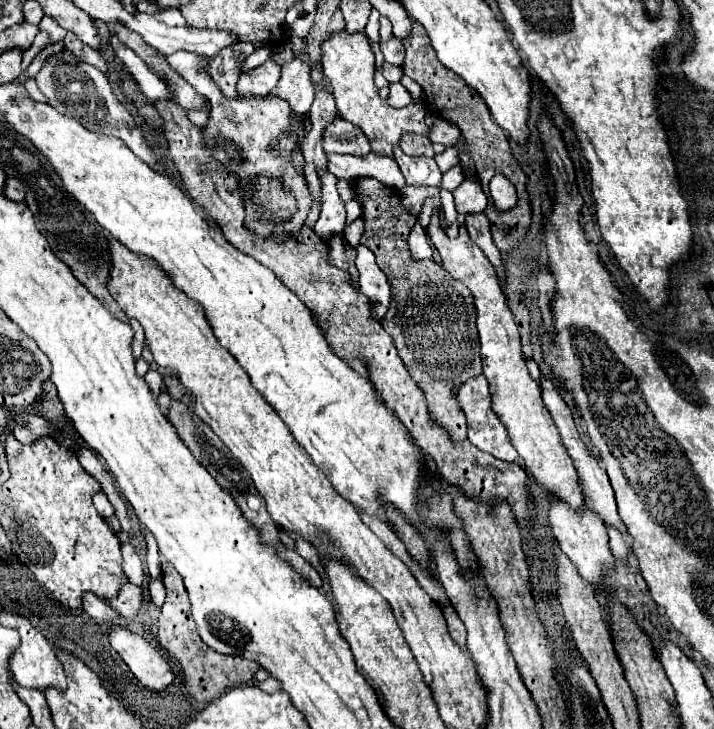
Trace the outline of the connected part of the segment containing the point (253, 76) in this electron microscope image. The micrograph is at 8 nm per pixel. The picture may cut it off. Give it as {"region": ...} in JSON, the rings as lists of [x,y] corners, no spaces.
{"region":[[[267,60],[265,64],[249,70],[237,82],[239,98],[263,98],[263,96],[267,96],[277,86],[279,74],[281,74],[281,66],[277,66],[275,60]]]}

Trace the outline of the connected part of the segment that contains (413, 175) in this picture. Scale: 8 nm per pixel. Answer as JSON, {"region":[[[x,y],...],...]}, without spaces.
{"region":[[[395,148],[395,160],[411,186],[439,186],[441,172],[433,158],[413,158],[403,154],[401,148]]]}

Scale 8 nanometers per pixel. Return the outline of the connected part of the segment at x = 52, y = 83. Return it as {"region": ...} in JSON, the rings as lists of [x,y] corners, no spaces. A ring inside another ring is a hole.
{"region":[[[53,52],[43,62],[41,70],[37,72],[35,82],[37,82],[39,90],[45,94],[47,104],[53,106],[57,112],[79,120],[91,132],[121,138],[129,146],[129,150],[133,150],[149,166],[153,166],[157,162],[157,156],[145,144],[145,140],[141,136],[141,130],[135,126],[133,116],[127,112],[127,108],[123,106],[119,96],[111,90],[111,84],[107,80],[107,76],[103,76],[101,70],[87,64],[83,58],[75,56],[73,52],[71,52],[69,58],[63,58],[59,52]]]}

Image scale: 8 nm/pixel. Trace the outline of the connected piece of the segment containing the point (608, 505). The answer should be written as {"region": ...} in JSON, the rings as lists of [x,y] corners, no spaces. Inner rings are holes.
{"region":[[[541,376],[541,394],[543,394],[543,402],[545,402],[545,406],[547,406],[549,412],[551,412],[551,418],[553,418],[553,422],[555,422],[555,426],[559,428],[559,434],[561,434],[563,446],[567,448],[569,456],[571,456],[573,462],[575,462],[577,474],[579,474],[579,478],[581,478],[581,482],[583,482],[583,496],[585,496],[585,502],[587,502],[587,504],[589,504],[589,506],[591,506],[591,508],[601,516],[601,520],[603,520],[605,524],[611,524],[611,526],[619,528],[619,530],[623,532],[625,540],[629,542],[629,536],[625,534],[625,532],[627,532],[627,530],[625,530],[625,524],[621,522],[621,518],[619,518],[619,514],[617,514],[615,496],[613,496],[613,488],[611,488],[611,484],[609,484],[607,472],[599,466],[599,462],[597,462],[595,458],[591,458],[589,450],[585,448],[583,440],[579,438],[579,432],[577,432],[577,428],[575,428],[575,422],[573,422],[573,416],[571,416],[569,406],[563,402],[563,398],[559,396],[559,392],[555,390],[555,384],[549,382],[545,376]]]}

